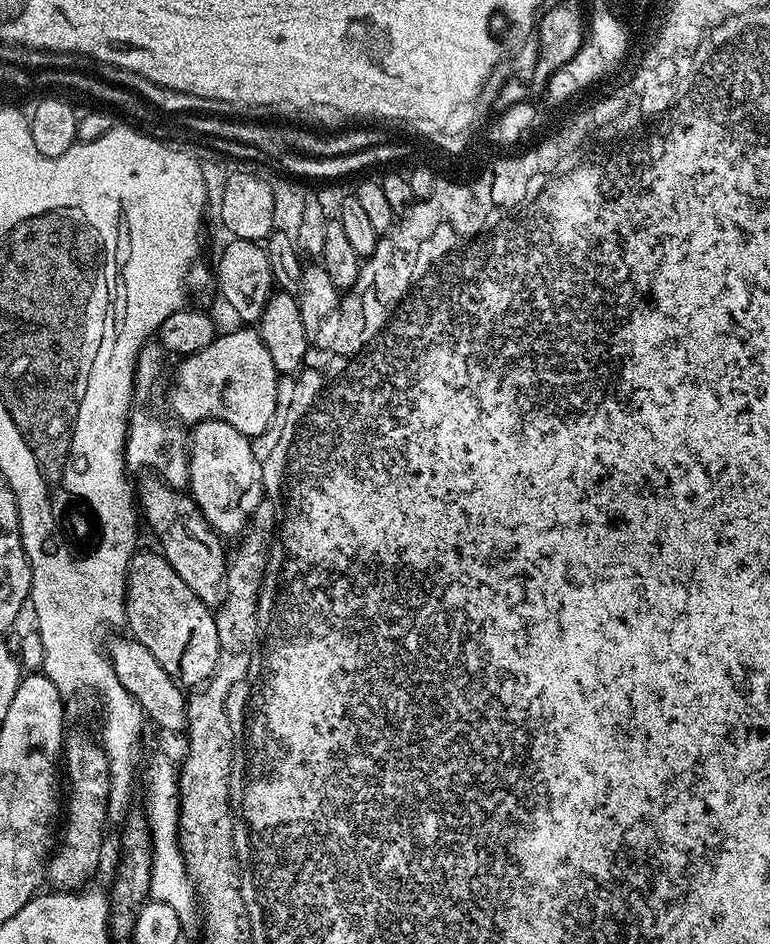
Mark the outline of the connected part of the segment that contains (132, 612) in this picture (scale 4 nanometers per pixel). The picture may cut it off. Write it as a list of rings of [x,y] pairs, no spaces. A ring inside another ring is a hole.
[[[159,551],[133,552],[132,561],[128,563],[128,585],[124,588],[124,614],[126,628],[132,631],[129,632],[131,639],[146,646],[146,650],[158,658],[158,666],[162,666],[166,674],[184,686],[200,686],[211,681],[220,657],[213,609],[201,602],[198,594],[178,578]]]

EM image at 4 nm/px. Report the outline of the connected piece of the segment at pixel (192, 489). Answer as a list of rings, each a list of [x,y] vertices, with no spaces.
[[[201,420],[190,428],[186,488],[208,525],[221,538],[236,535],[239,537],[245,531],[244,519],[248,512],[244,508],[236,507],[243,502],[244,495],[255,484],[257,487],[260,480],[260,464],[258,456],[256,460],[252,453],[252,444],[249,437],[243,436],[238,430],[234,430],[234,426],[221,420]]]

